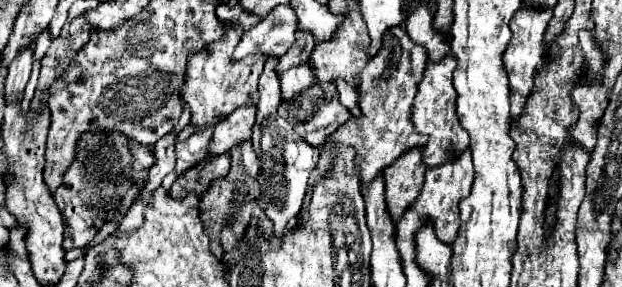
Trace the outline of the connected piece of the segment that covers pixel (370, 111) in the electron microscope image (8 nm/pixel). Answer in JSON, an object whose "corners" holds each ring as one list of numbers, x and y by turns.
{"corners":[[395,27,393,35,399,35,401,39,401,47,405,51,405,55,401,57,401,63,397,65,397,71,393,71,393,79,389,79,389,83,385,83,385,91,377,91,377,75,381,75,381,71,385,71,385,63,389,63,389,51,385,51,385,47,381,47,381,51,373,57,373,63,369,63,369,67,365,67,365,71,361,71,359,75,359,109,361,109,361,117,351,115,337,131,333,131,321,151,321,159,319,165,311,171,309,177,309,185,307,185,307,195,303,201,303,209,301,209,301,219,307,219,309,215,309,201,311,201,311,193,313,193,313,185,327,177,335,165,337,159,337,145,343,147,353,147,355,149,355,167,359,171,359,181,363,185,369,185,377,175,383,173,385,167,393,165,405,151,413,149,413,147,425,147,425,135,413,131,413,125,409,123,409,111,413,105,413,99,417,95,417,85,423,77,425,65,427,65,427,55,425,49,415,45,409,35,403,31,403,27]]}

